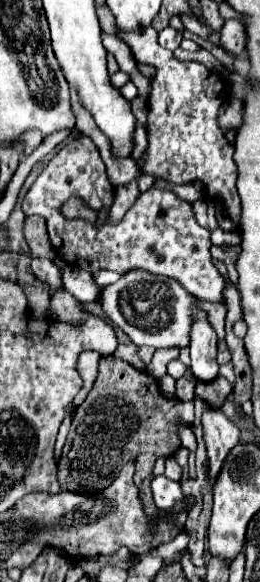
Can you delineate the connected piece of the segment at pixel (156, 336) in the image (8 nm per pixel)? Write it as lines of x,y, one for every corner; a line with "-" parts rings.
131,269
127,273
121,275
121,279
113,285
107,285
101,289
99,293
99,299
97,303
101,305
105,317
117,325
123,333
127,333
131,337
131,341
135,345
149,345
149,347
185,347
189,343
189,327
191,327
191,313
187,313
191,301
197,301
193,299
193,295
189,295
183,285
171,277
161,277
161,275
153,275
145,269

